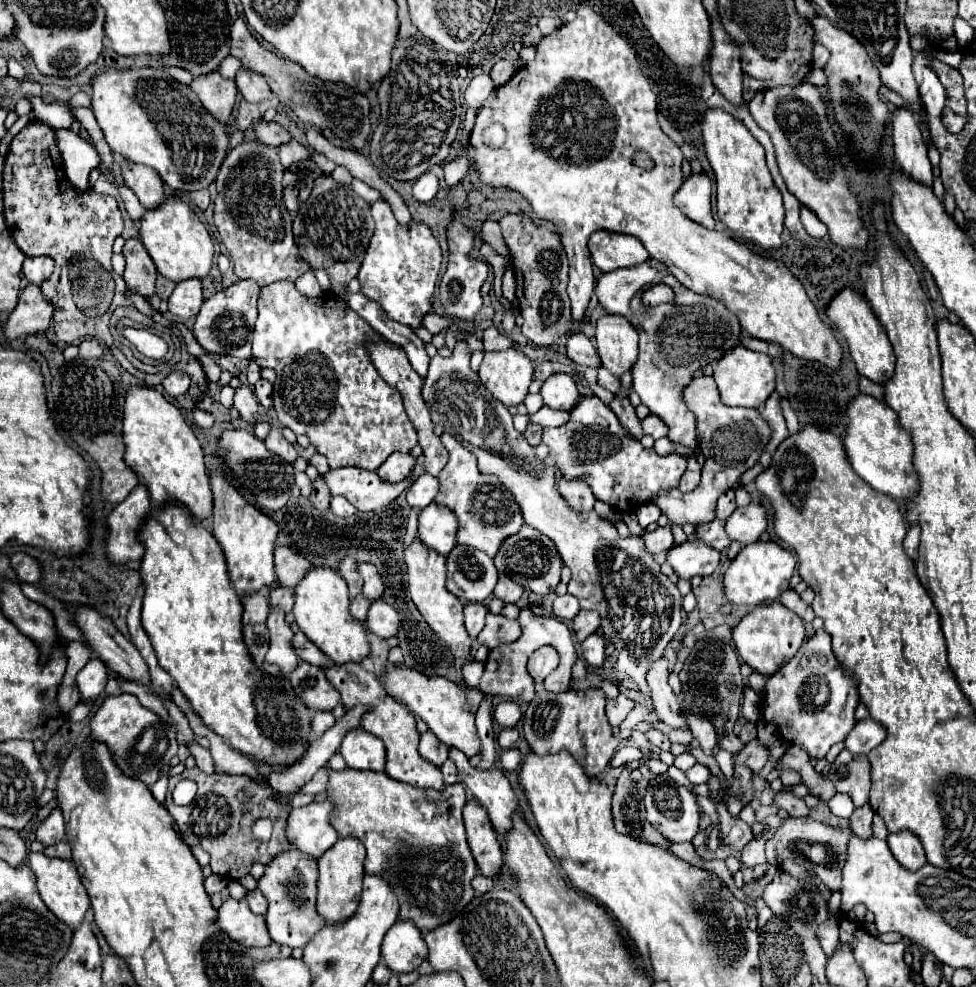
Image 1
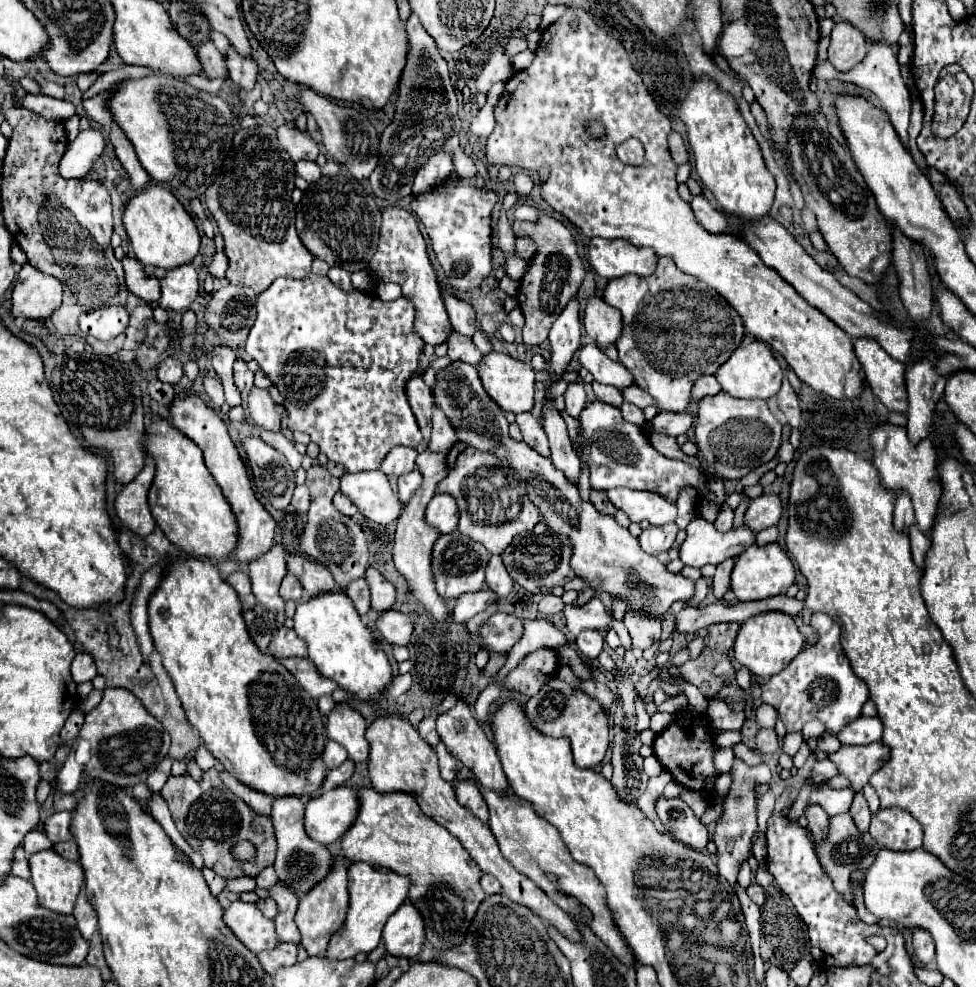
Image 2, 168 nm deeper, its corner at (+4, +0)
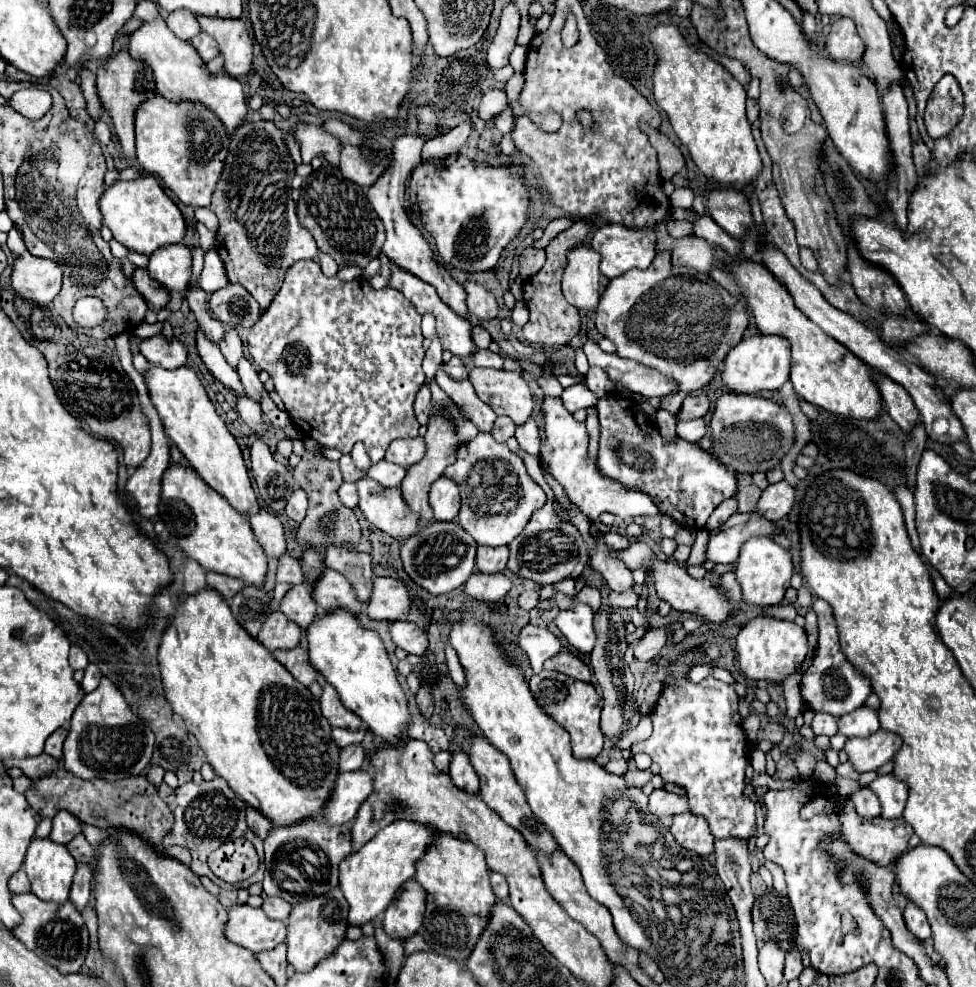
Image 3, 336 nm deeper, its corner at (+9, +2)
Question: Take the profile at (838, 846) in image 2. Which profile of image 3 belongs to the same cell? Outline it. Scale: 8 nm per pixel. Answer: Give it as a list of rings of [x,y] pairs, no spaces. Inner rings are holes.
[[[845,804],[841,808],[839,824],[841,824],[841,838],[845,840],[849,850],[853,854],[877,864],[877,866],[889,866],[899,854],[903,854],[907,850],[907,842],[913,834],[913,828],[903,818],[899,818],[897,822],[889,822],[889,820],[883,820],[883,818],[863,820],[853,810],[853,804]]]

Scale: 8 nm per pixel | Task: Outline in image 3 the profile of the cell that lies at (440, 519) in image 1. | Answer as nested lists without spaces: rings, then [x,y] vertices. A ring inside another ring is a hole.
[[[439,478],[429,490],[429,504],[435,520],[453,520],[459,512],[459,490],[449,478]]]

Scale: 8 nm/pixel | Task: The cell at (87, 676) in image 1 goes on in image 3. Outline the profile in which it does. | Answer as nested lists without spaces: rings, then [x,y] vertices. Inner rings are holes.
[[[71,646],[71,652],[69,652],[69,664],[73,670],[85,670],[89,660],[87,660],[87,654],[79,648],[79,646]]]

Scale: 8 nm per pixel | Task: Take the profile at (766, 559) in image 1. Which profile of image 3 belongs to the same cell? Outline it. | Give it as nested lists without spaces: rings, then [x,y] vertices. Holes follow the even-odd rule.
[[[749,538],[739,552],[735,574],[741,586],[745,604],[773,606],[783,600],[785,590],[789,588],[789,582],[793,576],[793,560],[791,560],[791,554],[779,544],[775,544],[771,538]]]

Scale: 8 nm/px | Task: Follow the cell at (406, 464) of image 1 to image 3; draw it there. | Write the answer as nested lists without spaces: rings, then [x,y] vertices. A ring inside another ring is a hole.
[[[417,436],[413,440],[393,440],[385,460],[403,468],[411,468],[415,462],[423,458],[423,454],[425,454],[425,442],[421,436]]]

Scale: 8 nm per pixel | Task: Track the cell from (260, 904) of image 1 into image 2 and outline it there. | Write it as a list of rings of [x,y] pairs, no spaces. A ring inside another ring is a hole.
[[[266,898],[266,900],[258,900],[258,910],[266,916],[266,918],[274,918],[278,914],[278,908],[276,908],[276,902],[272,898]]]

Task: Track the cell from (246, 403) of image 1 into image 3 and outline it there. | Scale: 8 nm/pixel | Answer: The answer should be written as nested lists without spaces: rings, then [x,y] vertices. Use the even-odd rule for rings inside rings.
[[[227,330],[219,346],[221,346],[221,354],[225,356],[227,364],[231,368],[237,368],[241,356],[243,356],[243,342],[241,342],[237,330]]]

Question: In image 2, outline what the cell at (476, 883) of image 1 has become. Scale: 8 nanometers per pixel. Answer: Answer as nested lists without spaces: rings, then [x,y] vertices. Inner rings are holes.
[[[484,874],[482,880],[480,880],[480,884],[482,884],[482,888],[484,888],[484,892],[486,892],[488,896],[490,896],[490,894],[498,894],[498,892],[502,892],[502,886],[500,886],[500,882],[498,882],[494,876]]]

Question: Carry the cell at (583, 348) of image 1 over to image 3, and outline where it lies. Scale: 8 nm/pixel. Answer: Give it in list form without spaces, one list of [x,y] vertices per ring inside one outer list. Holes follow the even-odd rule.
[[[593,340],[585,342],[583,352],[587,354],[591,366],[599,366],[609,374],[619,396],[629,398],[631,394],[641,394],[651,398],[673,392],[673,382],[665,382],[657,370],[649,370],[633,360],[619,358],[617,354],[607,354]]]

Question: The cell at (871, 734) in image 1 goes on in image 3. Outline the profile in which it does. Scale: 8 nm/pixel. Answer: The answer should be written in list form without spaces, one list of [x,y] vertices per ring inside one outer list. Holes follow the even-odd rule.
[[[861,706],[851,714],[845,714],[839,718],[839,734],[847,738],[867,738],[877,730],[879,730],[877,712],[867,706]]]

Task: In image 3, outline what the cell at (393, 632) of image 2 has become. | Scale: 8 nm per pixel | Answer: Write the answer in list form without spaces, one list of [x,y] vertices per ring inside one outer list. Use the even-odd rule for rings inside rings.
[[[393,620],[389,622],[389,634],[395,646],[403,648],[407,654],[421,656],[427,650],[427,634],[415,622]]]

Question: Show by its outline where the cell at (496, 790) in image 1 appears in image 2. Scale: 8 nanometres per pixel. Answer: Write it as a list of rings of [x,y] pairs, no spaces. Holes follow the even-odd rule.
[[[480,788],[480,790],[482,790],[482,796],[486,798],[486,804],[490,810],[490,822],[488,822],[490,830],[496,836],[504,858],[508,858],[518,872],[526,874],[534,884],[538,884],[550,896],[550,900],[554,900],[574,920],[588,924],[588,928],[614,952],[614,956],[618,960],[622,960],[624,964],[636,966],[634,954],[630,952],[630,948],[626,946],[626,942],[622,940],[622,936],[614,924],[612,912],[606,904],[606,892],[602,892],[598,878],[594,876],[594,872],[590,872],[590,868],[572,860],[558,830],[552,828],[546,820],[542,820],[526,800],[518,800],[512,792],[496,794],[496,792],[484,790],[484,788]],[[546,874],[556,876],[556,882],[550,882],[546,878]],[[584,908],[588,910],[588,914],[584,912]]]

